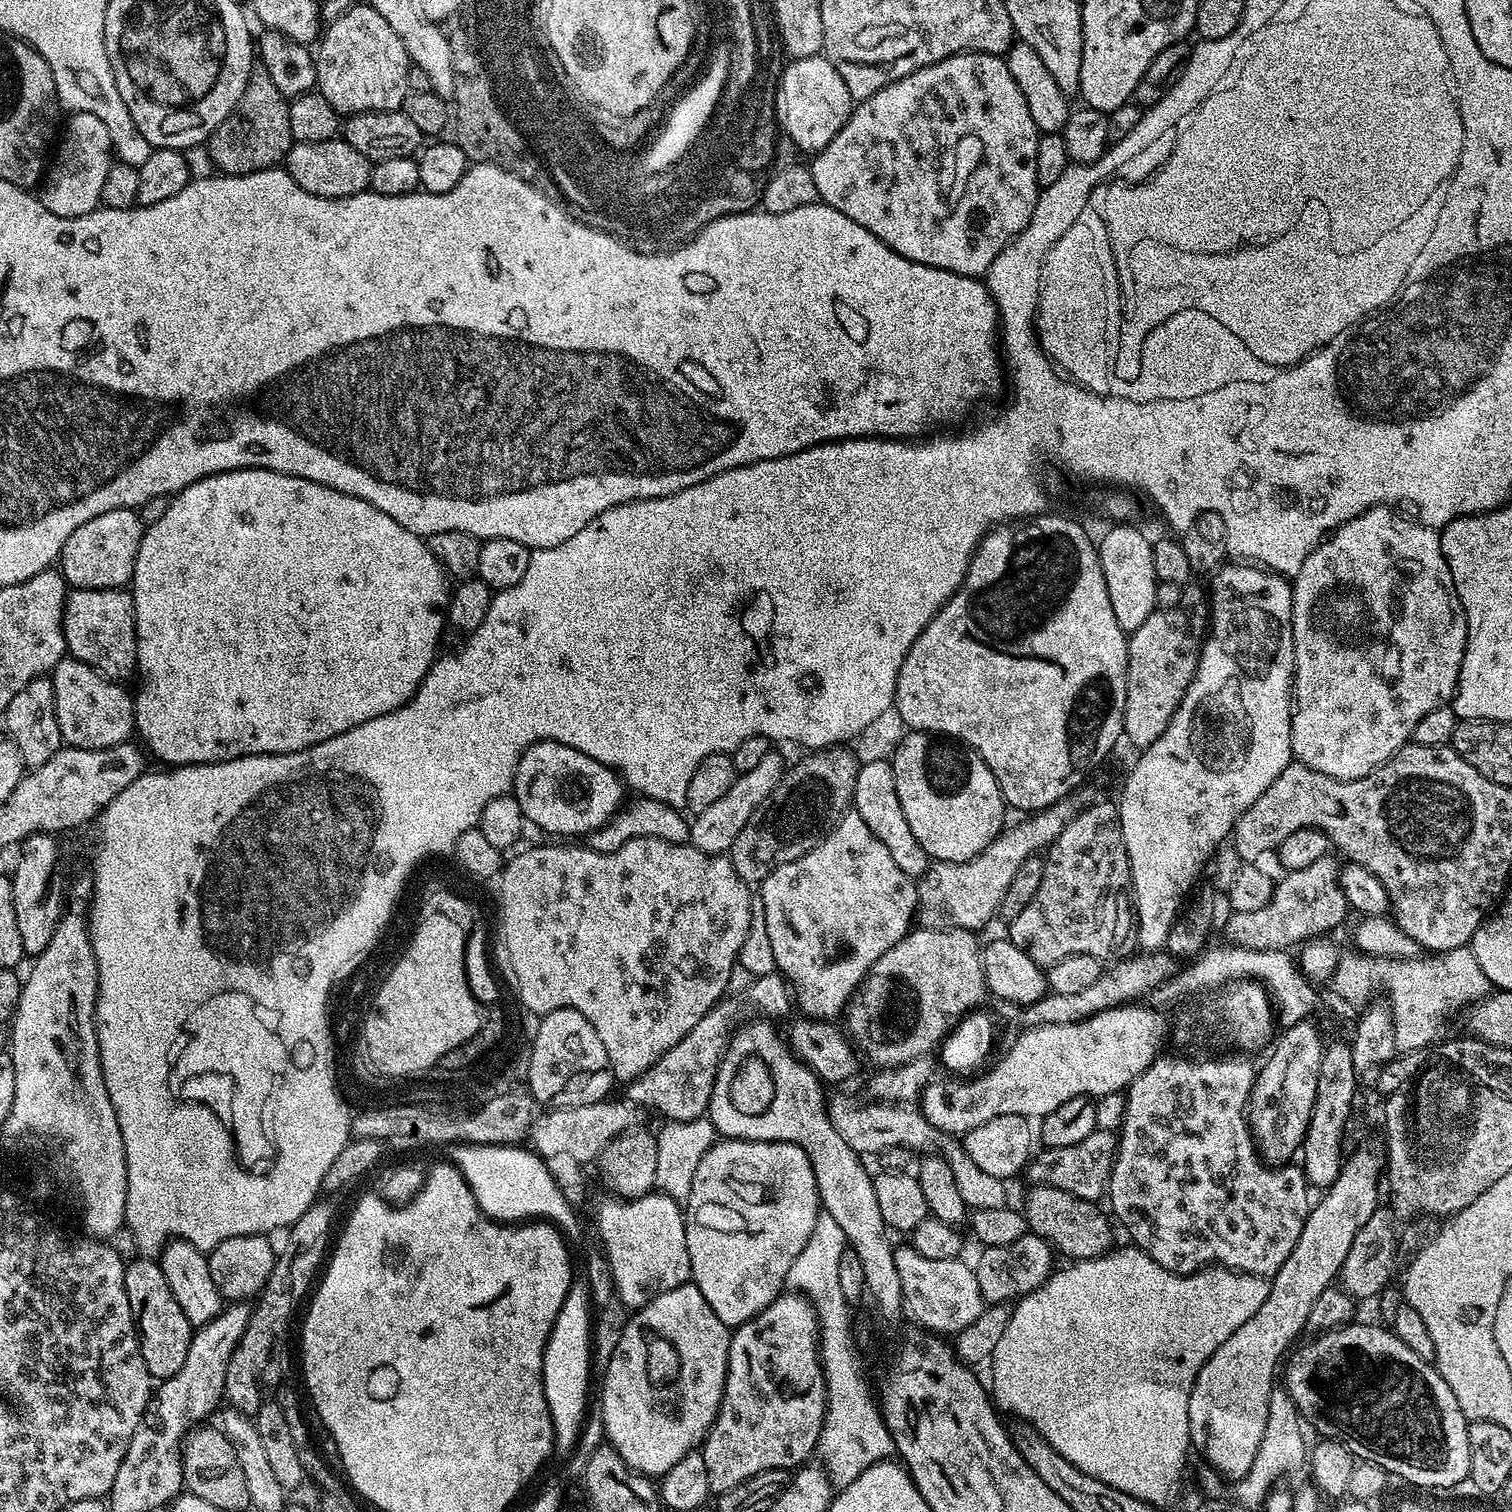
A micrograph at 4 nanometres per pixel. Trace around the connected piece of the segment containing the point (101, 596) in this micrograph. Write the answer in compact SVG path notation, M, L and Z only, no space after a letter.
M124 588L69 591L64 602L64 647L71 659L90 666L107 680L128 682L131 676L133 679L138 672L138 638L131 591Z

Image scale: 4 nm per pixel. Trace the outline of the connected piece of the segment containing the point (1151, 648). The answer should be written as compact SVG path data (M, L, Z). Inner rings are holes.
M1183 607L1157 608L1128 636L1128 693L1126 694L1126 710L1124 711L1123 739L1129 740L1136 750L1148 748L1166 730L1170 718L1178 710L1190 682L1196 677L1200 661L1201 633L1196 633L1190 617L1184 613Z

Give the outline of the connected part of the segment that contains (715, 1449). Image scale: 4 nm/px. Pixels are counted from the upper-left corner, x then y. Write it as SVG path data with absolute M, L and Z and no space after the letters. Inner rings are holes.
M781 1294L766 1310L732 1332L722 1402L702 1445L712 1493L734 1490L738 1482L746 1482L746 1478L754 1478L762 1470L801 1467L811 1457L808 1455L816 1452L827 1401L824 1367L820 1364L820 1323L816 1321L814 1306L802 1295Z

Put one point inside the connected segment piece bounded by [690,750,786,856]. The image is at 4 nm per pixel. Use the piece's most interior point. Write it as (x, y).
(713, 832)

